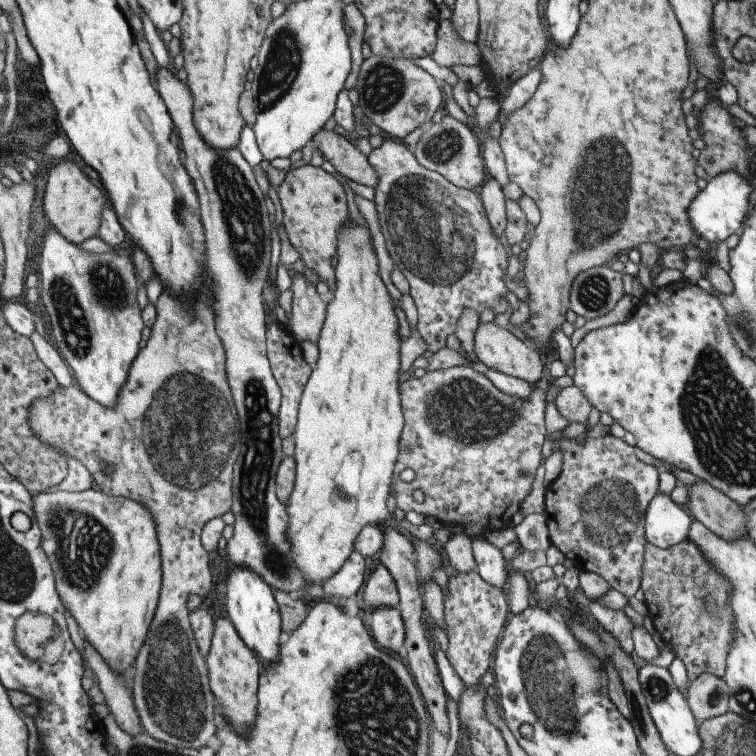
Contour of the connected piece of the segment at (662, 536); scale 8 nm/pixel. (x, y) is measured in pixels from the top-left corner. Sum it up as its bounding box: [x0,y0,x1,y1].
[644,494,692,548]

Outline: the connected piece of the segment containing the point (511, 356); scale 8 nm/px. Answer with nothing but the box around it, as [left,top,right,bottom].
[474,321,547,384]

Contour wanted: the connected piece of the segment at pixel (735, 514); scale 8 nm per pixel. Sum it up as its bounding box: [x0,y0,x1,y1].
[688,480,747,540]

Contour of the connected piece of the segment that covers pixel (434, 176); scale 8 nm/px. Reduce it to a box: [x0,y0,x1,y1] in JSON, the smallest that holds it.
[367,139,511,353]

